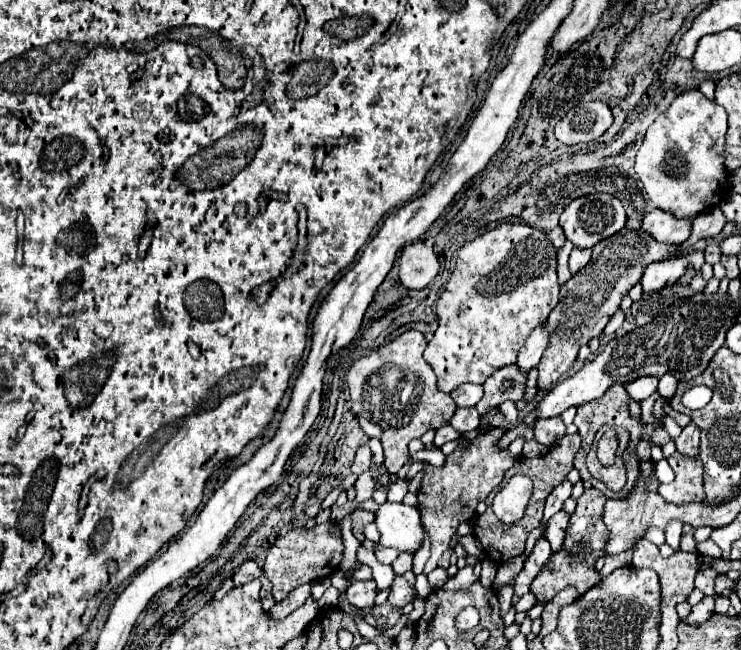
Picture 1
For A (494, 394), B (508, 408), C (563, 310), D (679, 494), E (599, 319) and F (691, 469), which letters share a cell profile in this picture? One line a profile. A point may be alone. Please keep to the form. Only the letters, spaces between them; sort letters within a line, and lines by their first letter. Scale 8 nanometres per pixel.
A
B
C E
D F

